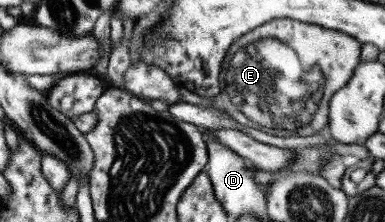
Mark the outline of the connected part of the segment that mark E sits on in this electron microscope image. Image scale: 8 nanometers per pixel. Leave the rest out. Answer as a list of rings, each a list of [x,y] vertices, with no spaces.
[[[288,18],[264,22],[237,38],[227,49],[218,73],[220,90],[213,99],[238,124],[265,134],[288,137],[320,132],[324,138],[330,138],[327,130],[330,97],[350,80],[354,68],[360,64],[361,45],[355,39],[348,34]]]

